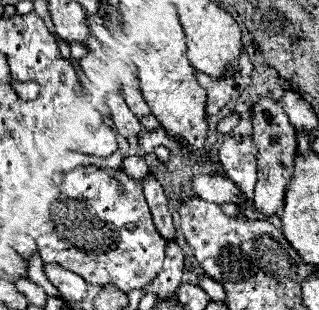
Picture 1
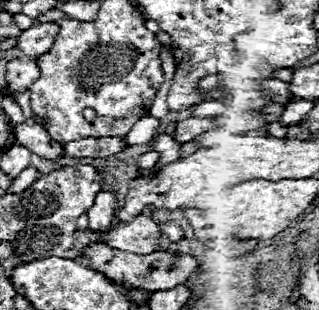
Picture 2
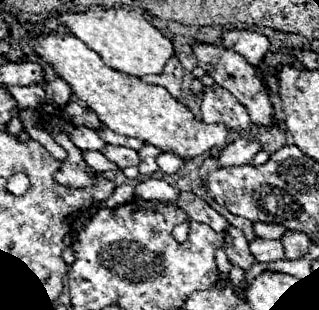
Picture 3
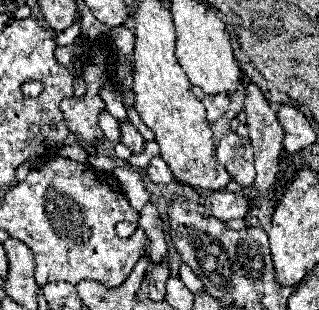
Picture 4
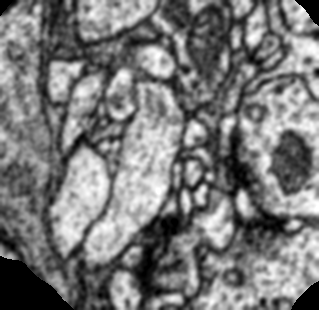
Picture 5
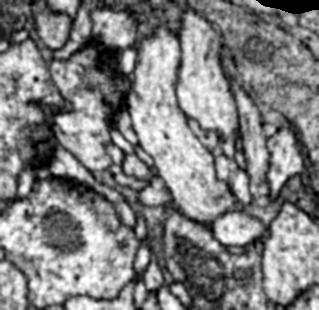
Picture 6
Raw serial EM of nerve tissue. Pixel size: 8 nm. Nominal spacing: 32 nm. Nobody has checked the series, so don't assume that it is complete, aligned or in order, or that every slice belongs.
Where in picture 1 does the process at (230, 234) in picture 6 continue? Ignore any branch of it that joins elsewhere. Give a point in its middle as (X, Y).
(210, 187)

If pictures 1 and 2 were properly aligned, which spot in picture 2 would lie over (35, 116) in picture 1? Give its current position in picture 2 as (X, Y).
(219, 45)

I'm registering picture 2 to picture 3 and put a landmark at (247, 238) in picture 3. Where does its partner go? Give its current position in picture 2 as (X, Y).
(38, 156)

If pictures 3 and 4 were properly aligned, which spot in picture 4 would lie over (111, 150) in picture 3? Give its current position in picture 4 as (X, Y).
(123, 121)

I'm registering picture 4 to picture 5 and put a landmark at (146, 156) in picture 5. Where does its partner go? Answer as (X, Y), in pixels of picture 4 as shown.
(180, 125)

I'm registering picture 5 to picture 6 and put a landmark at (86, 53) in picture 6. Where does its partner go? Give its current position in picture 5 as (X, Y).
(157, 285)

